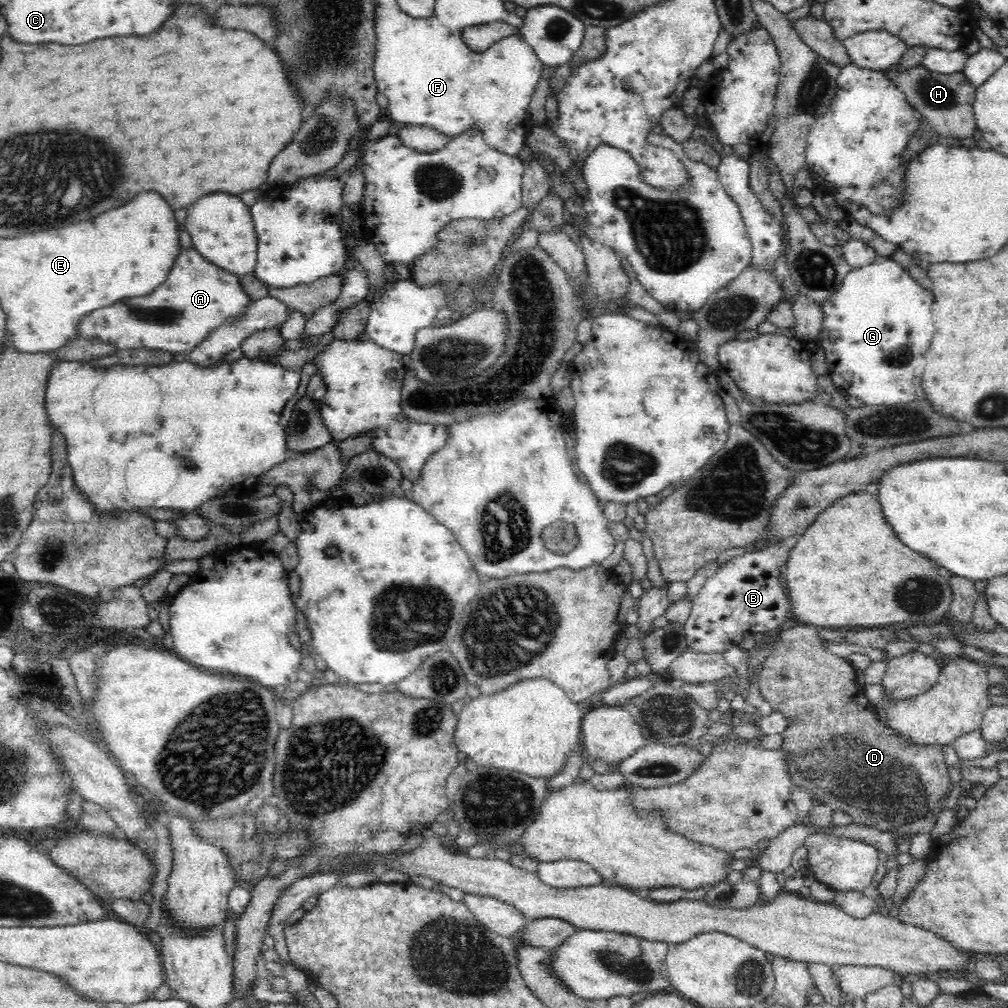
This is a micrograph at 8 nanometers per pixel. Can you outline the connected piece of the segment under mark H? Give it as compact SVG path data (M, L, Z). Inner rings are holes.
M917 64L905 71L898 71L898 67L892 65L882 70L882 73L906 95L908 102L925 118L925 122L937 130L937 133L960 140L974 134L974 130L977 129L973 109L976 88L963 78L962 71L940 74Z

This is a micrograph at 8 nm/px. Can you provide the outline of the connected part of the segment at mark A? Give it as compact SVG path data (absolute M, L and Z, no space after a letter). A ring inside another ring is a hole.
M195 247L182 248L166 282L149 295L120 299L84 316L78 336L112 344L120 349L160 349L172 354L190 354L219 327L240 321L250 304L240 277L211 264Z

